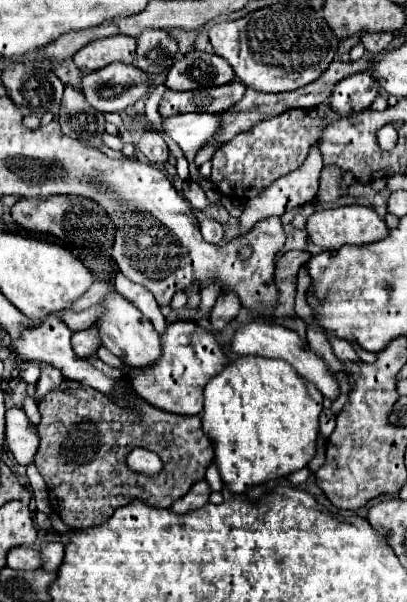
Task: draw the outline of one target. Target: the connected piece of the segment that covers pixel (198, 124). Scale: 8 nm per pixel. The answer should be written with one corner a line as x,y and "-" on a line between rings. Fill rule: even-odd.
186,113
186,115
172,115
162,119
162,131
168,133
172,141
180,145
189,163
191,179
196,177
198,167
194,163
196,151
210,139
220,125
220,115
206,115
206,113

